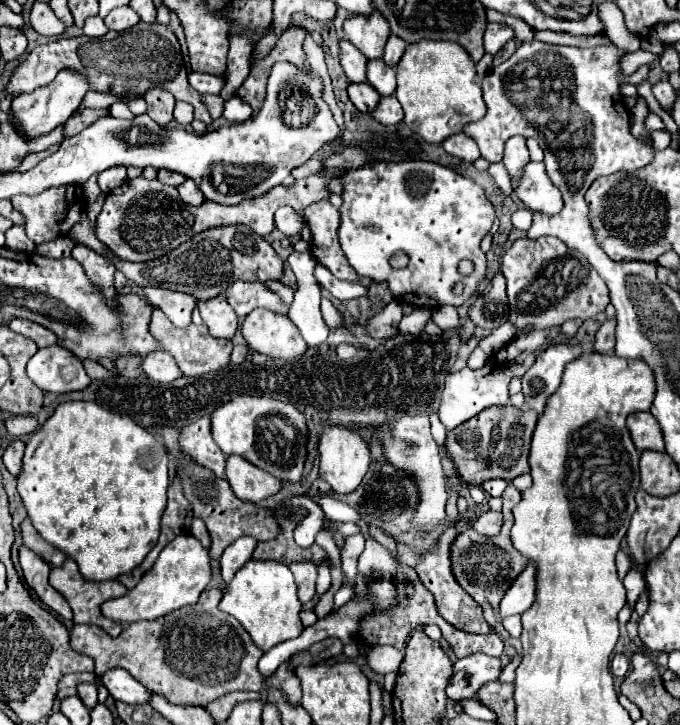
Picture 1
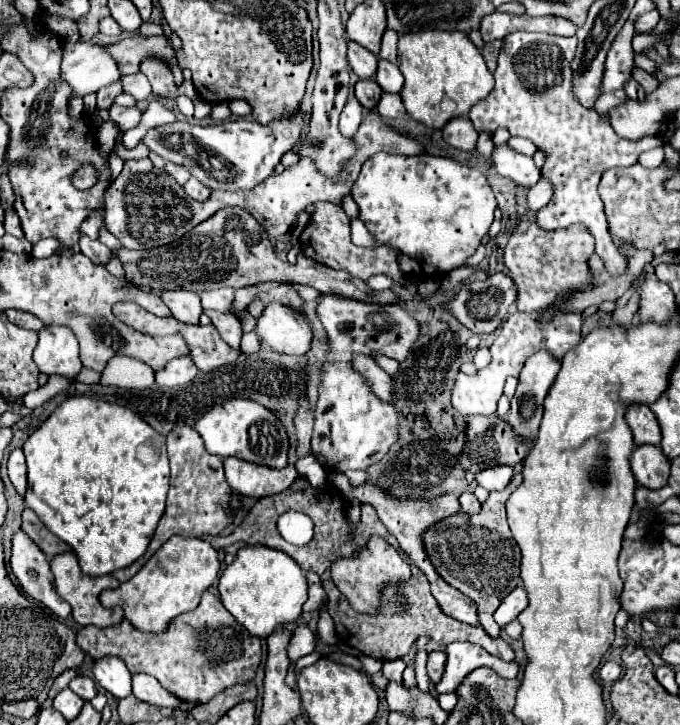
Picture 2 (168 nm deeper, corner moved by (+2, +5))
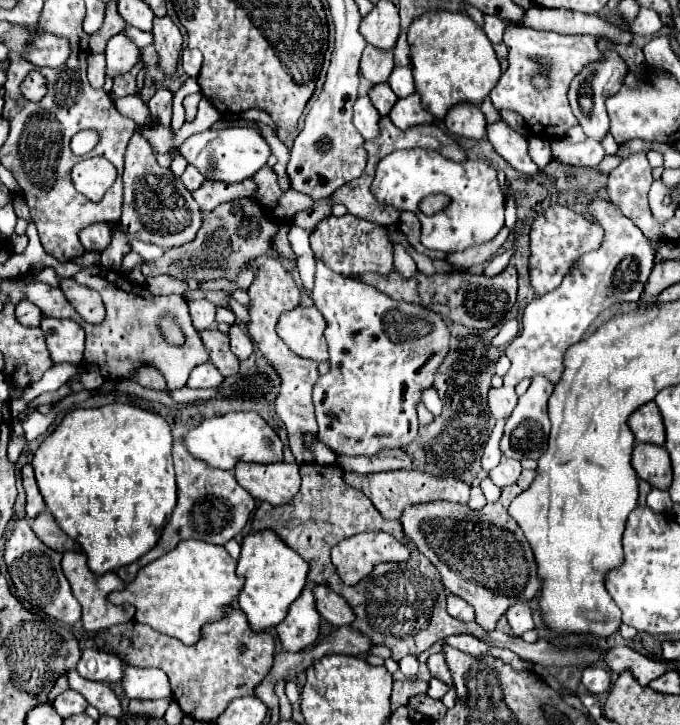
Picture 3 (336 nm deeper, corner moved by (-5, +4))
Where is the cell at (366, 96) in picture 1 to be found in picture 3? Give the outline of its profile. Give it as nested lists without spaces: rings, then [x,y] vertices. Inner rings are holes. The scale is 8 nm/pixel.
[[[377,84],[369,90],[369,98],[373,102],[373,106],[379,110],[381,116],[387,116],[393,108],[393,104],[397,102],[397,96],[391,92],[389,84]]]

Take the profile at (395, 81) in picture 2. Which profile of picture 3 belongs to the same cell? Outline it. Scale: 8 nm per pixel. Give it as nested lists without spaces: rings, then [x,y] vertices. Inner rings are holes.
[[[411,66],[407,68],[395,68],[393,74],[389,76],[389,86],[399,98],[407,98],[415,92],[415,80],[413,80],[413,70]]]

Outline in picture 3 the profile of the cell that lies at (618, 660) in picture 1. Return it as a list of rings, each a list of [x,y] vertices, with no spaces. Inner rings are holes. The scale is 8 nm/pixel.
[[[587,666],[583,670],[581,682],[591,694],[603,694],[611,686],[611,674],[599,666]]]

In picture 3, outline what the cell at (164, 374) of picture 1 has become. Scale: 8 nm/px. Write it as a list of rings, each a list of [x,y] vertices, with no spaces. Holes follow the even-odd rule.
[[[207,362],[207,364],[197,366],[197,368],[191,372],[187,386],[189,386],[189,388],[217,388],[217,386],[223,384],[223,380],[225,380],[225,378],[221,376],[221,372],[219,372],[211,362]]]

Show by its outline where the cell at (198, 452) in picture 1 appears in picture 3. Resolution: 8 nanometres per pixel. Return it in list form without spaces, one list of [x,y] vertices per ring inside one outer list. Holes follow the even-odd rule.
[[[179,440],[173,444],[173,462],[175,462],[175,472],[177,472],[177,494],[179,494],[177,506],[175,506],[157,546],[153,550],[149,550],[145,556],[141,556],[137,562],[117,570],[119,578],[125,584],[129,584],[143,566],[157,560],[161,554],[167,554],[169,550],[173,550],[177,546],[177,542],[181,542],[181,540],[195,538],[195,540],[219,544],[219,546],[227,544],[231,538],[235,538],[243,530],[243,526],[247,524],[247,520],[255,508],[253,496],[237,484],[233,472],[209,468],[207,464],[195,460]]]

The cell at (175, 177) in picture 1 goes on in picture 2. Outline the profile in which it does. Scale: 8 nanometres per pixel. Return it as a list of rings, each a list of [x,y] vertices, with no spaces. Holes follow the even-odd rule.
[[[166,163],[166,165],[164,165],[164,171],[166,171],[168,175],[172,175],[180,185],[184,185],[184,183],[190,179],[190,171],[186,171],[186,169],[184,169],[184,167],[180,167],[180,165]]]

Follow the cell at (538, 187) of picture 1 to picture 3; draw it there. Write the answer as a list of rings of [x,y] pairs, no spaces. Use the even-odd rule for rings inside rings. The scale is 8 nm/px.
[[[505,120],[487,124],[487,138],[493,144],[495,152],[501,154],[515,170],[529,174],[529,176],[539,172],[537,164],[533,164],[533,160],[527,152],[529,150],[527,138],[521,136],[519,132],[515,132]]]

